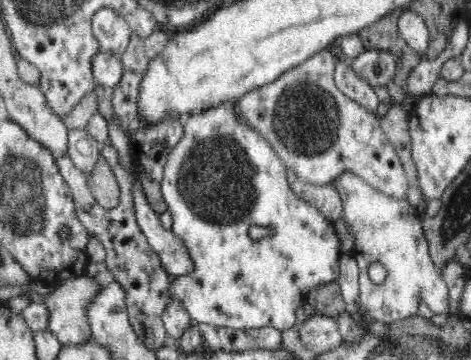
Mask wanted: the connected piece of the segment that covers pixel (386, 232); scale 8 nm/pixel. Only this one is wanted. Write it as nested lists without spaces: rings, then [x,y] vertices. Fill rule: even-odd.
[[[351,172],[343,173],[339,180],[333,182],[343,204],[343,220],[354,238],[354,244],[350,252],[356,258],[359,267],[360,303],[364,313],[374,318],[375,321],[389,325],[391,322],[416,316],[419,312],[419,304],[425,302],[434,314],[449,314],[448,288],[440,275],[437,267],[433,265],[433,259],[429,256],[427,239],[423,232],[423,226],[419,217],[421,215],[407,199],[399,200],[376,191],[359,177],[352,176]],[[373,262],[383,264],[387,270],[383,284],[375,284],[367,275],[367,270]]]

